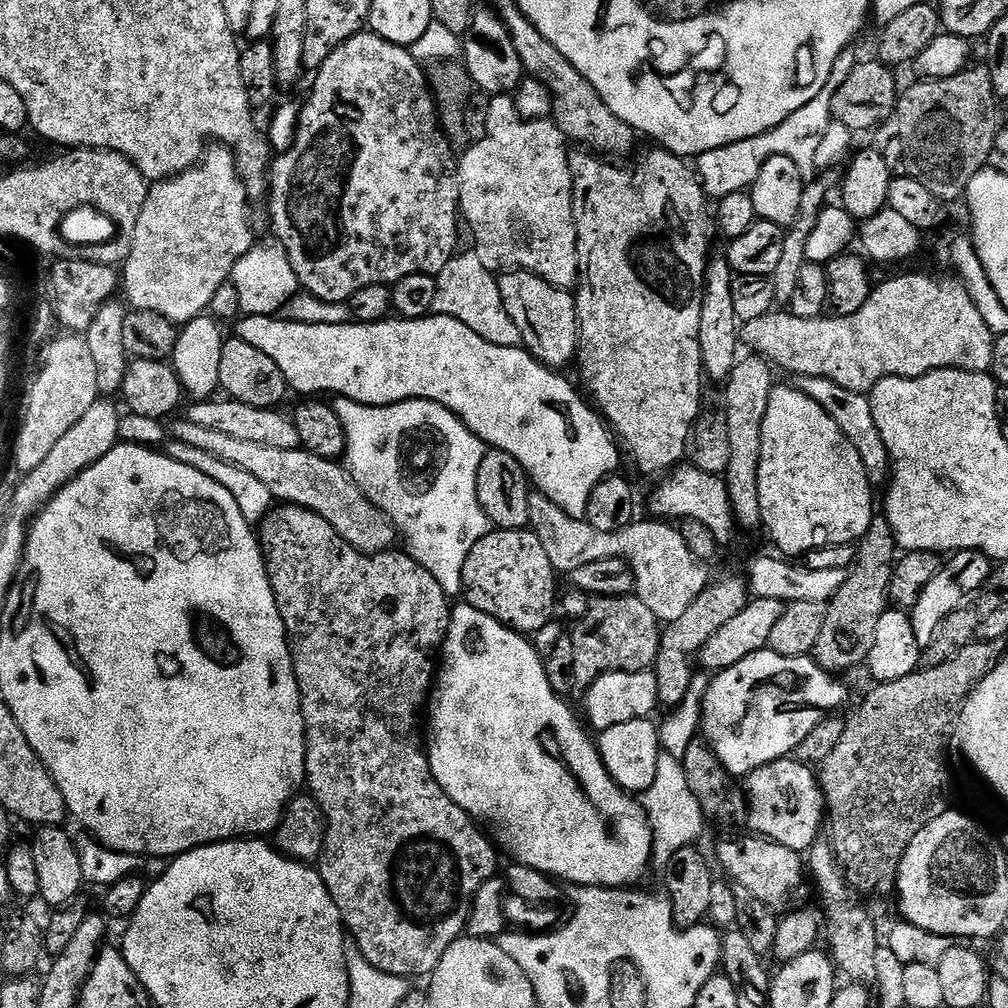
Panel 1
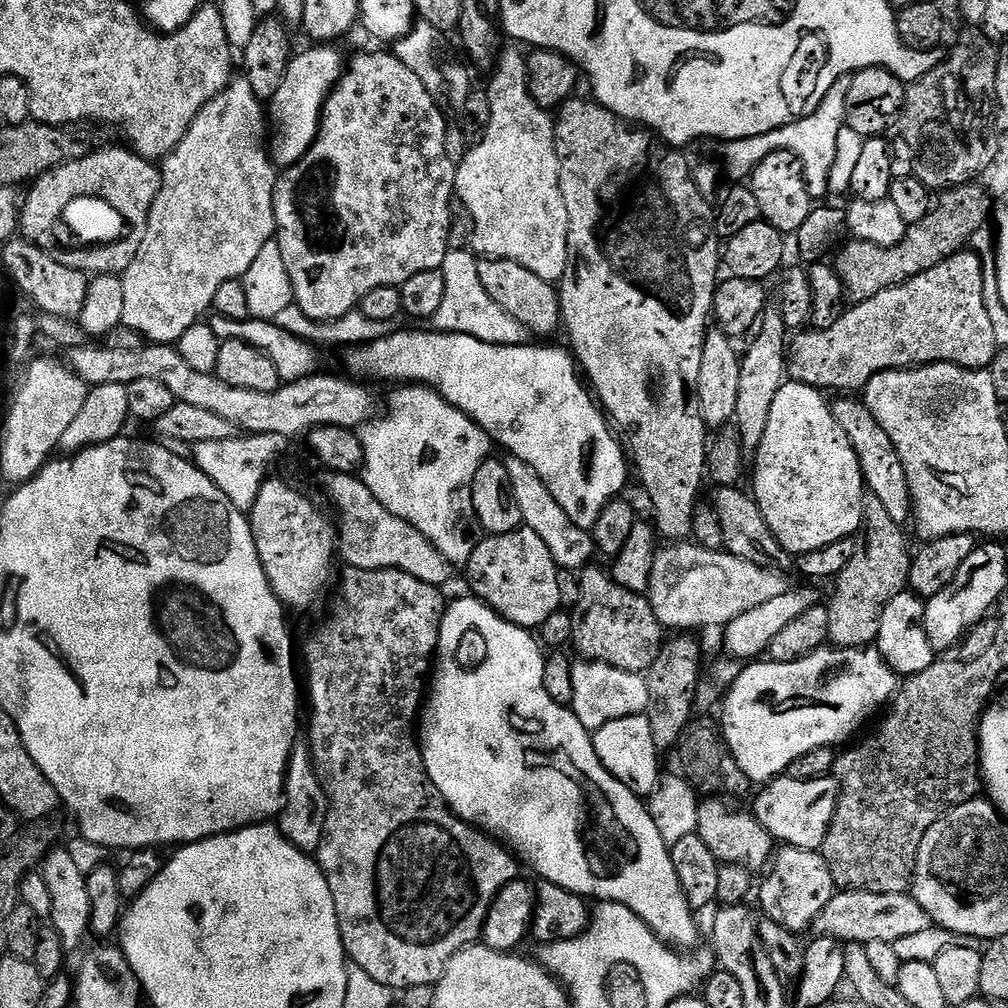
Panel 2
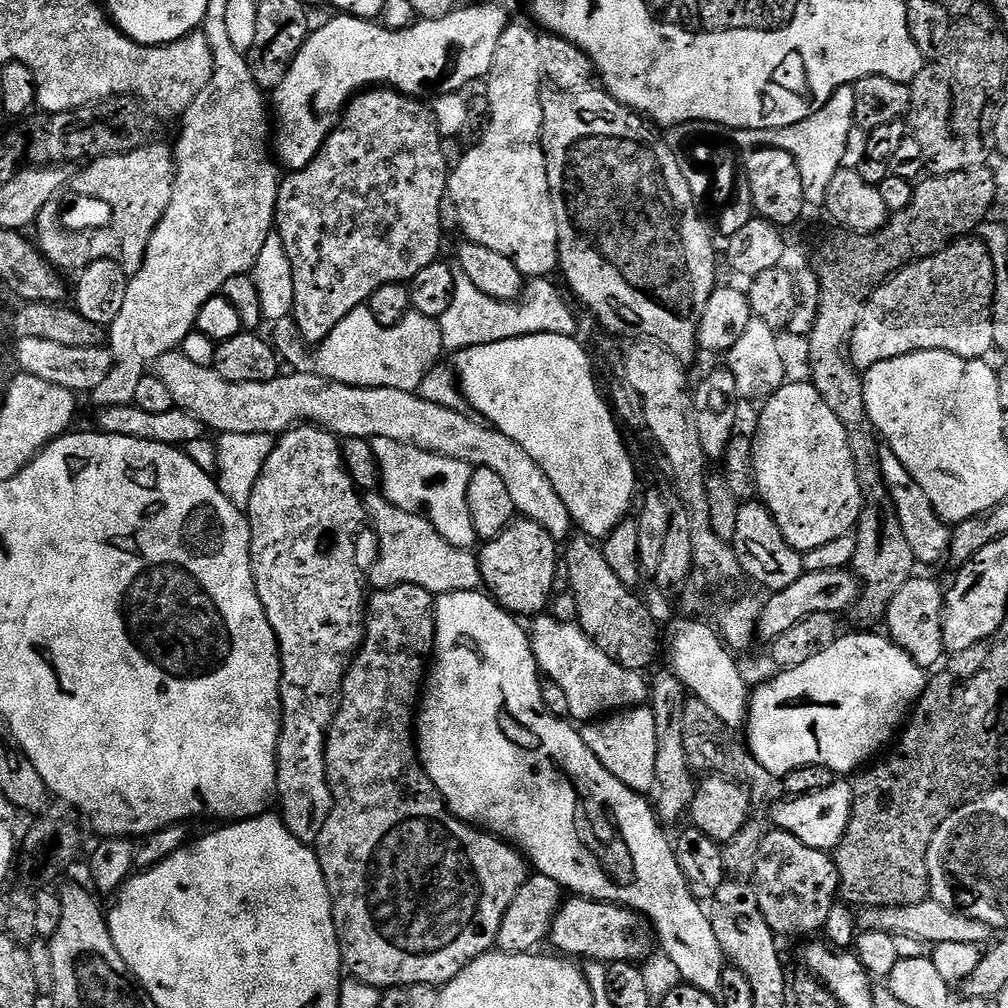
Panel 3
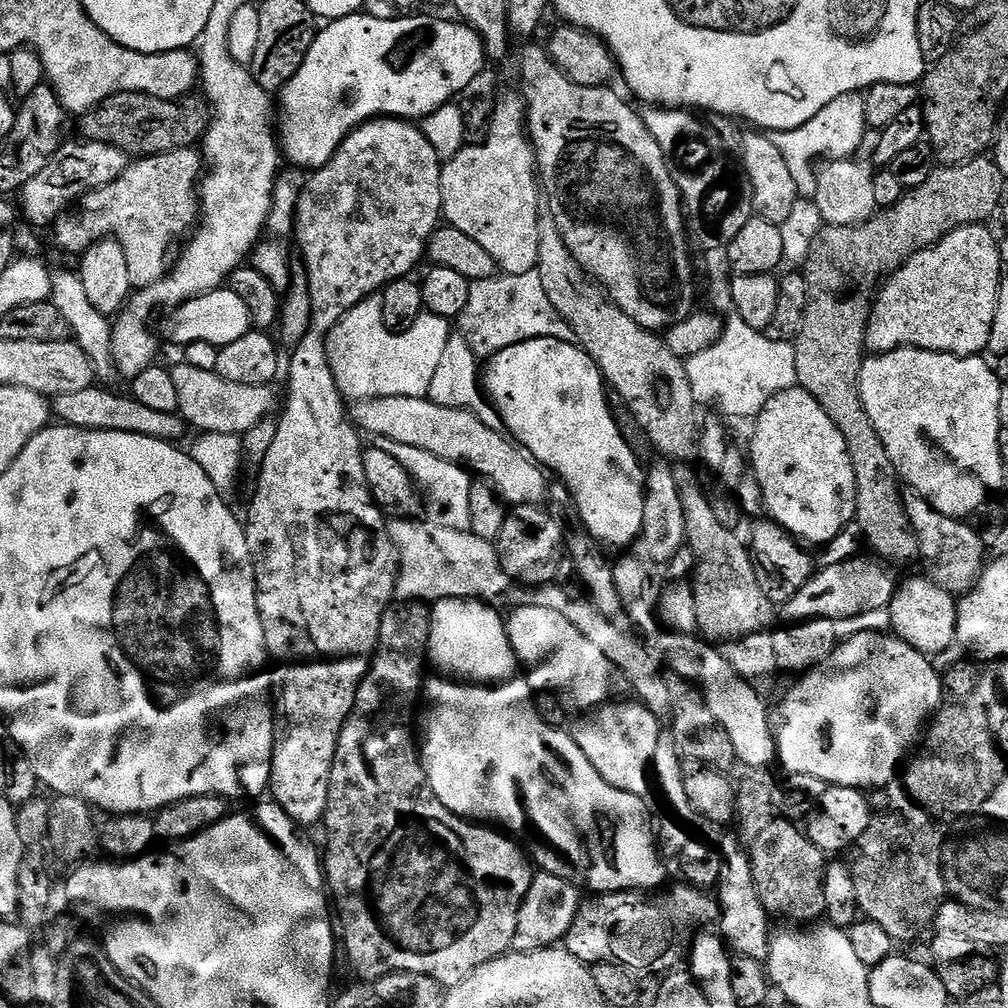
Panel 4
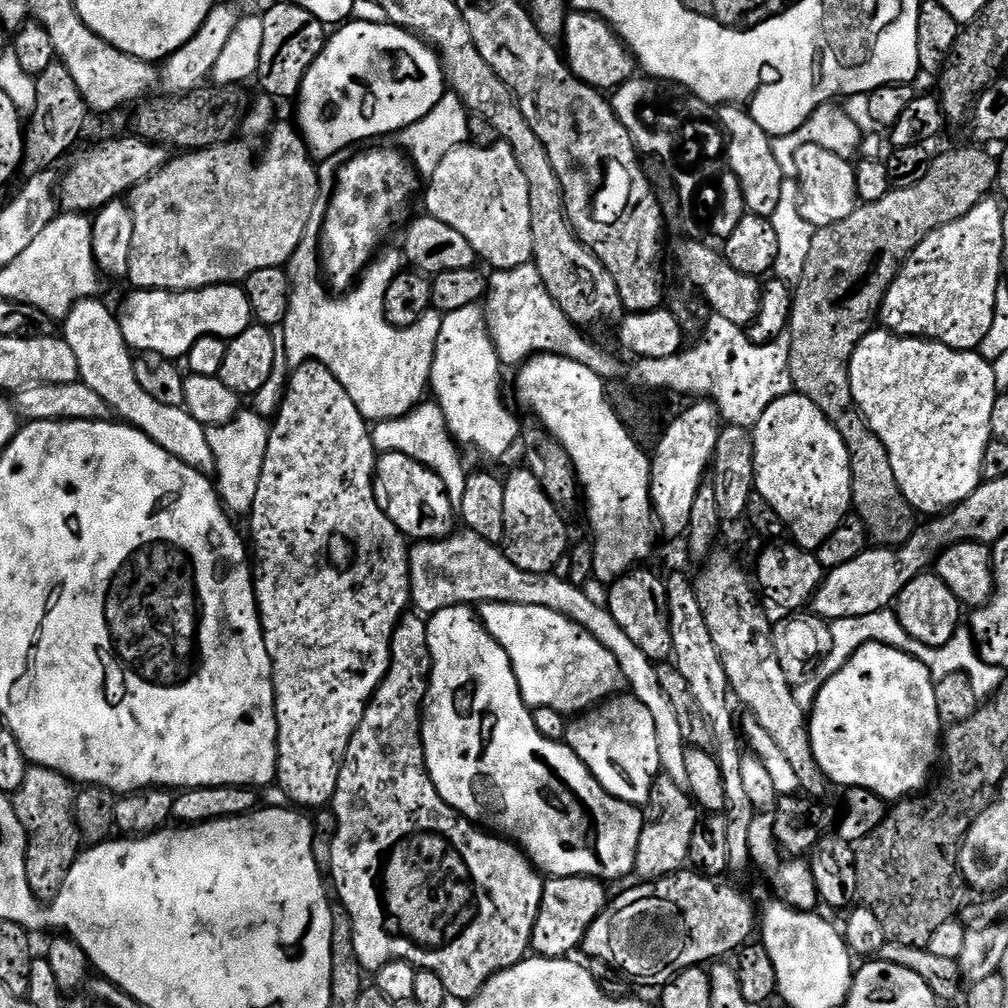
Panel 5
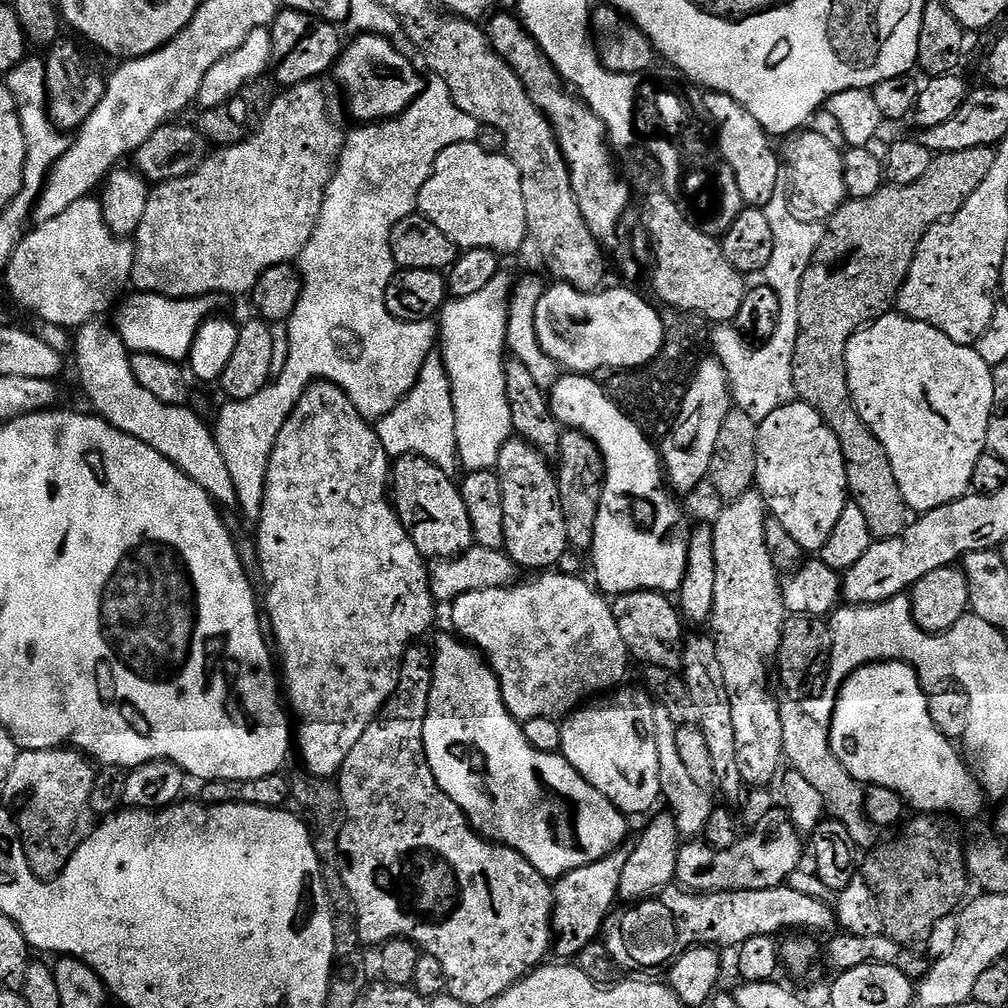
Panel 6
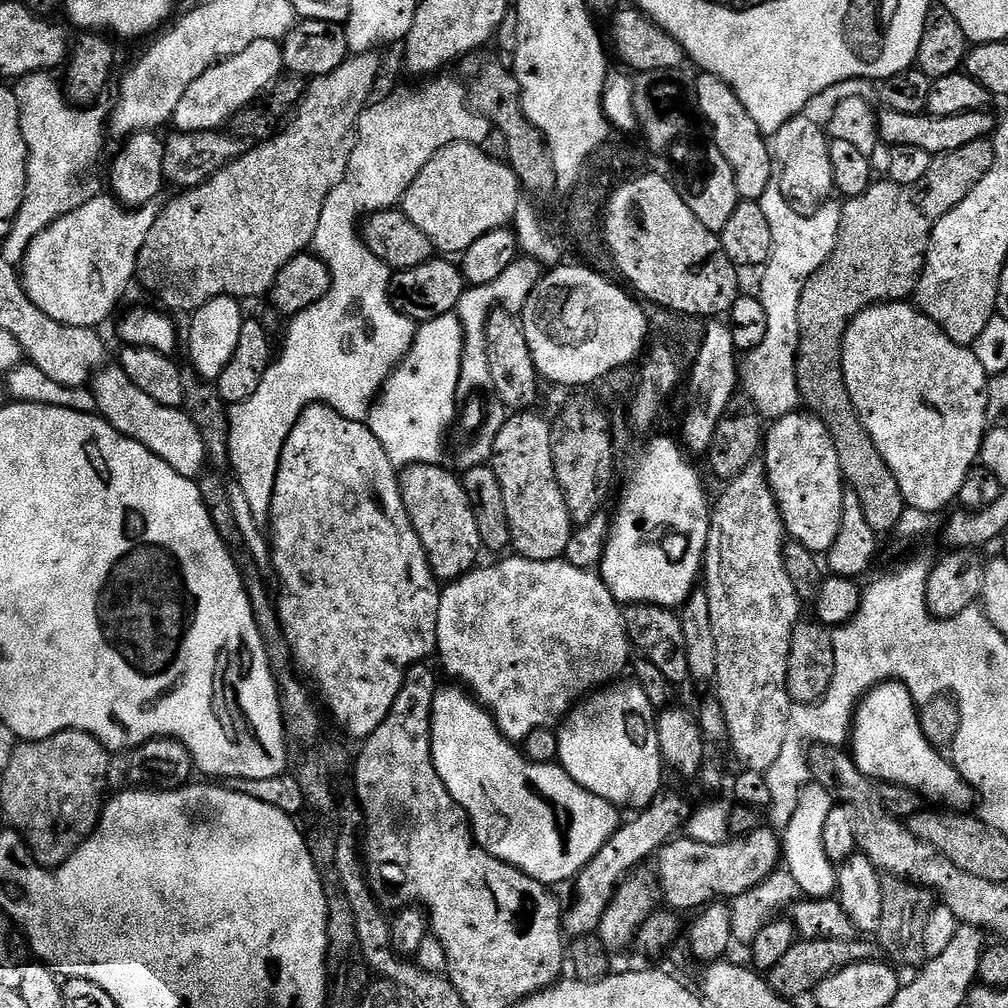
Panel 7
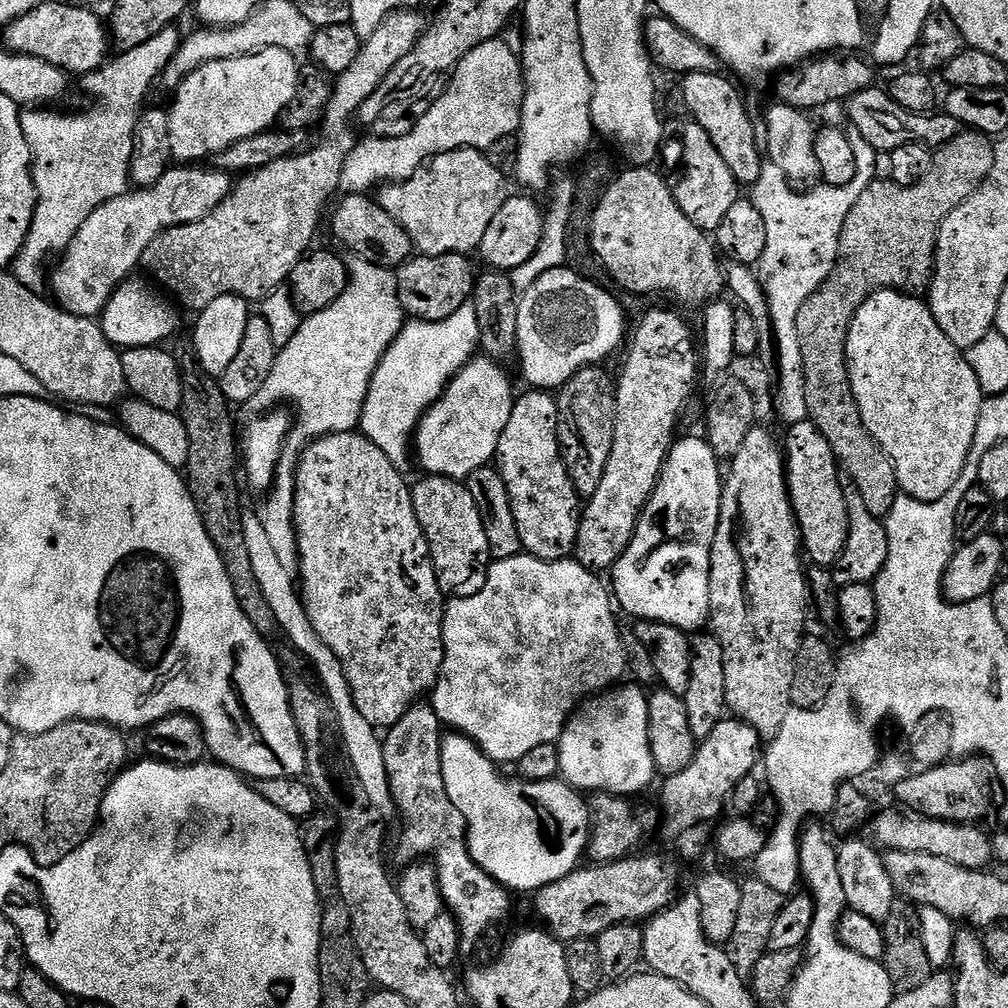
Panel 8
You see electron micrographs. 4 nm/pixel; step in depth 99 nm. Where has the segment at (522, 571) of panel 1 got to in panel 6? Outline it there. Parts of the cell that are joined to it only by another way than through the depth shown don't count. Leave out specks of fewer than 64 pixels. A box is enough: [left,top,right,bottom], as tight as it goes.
[495,438,569,570]

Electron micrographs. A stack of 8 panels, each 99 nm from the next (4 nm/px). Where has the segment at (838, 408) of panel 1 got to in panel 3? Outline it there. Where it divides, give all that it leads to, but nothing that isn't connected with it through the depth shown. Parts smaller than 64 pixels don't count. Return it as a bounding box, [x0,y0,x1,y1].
[880,446,953,565]

